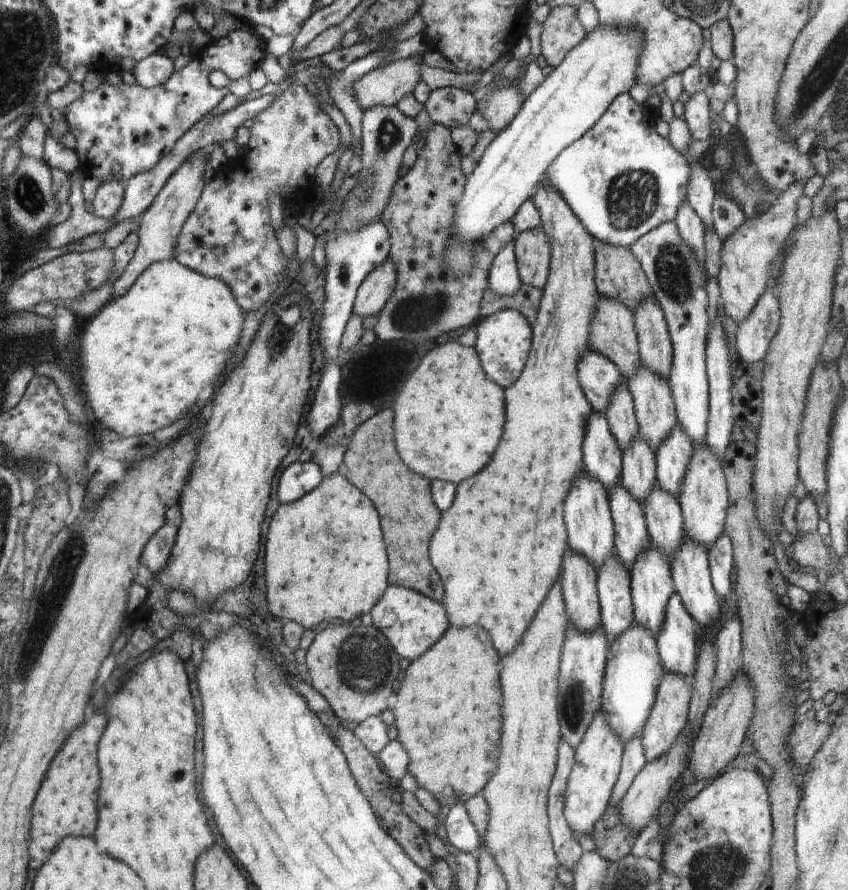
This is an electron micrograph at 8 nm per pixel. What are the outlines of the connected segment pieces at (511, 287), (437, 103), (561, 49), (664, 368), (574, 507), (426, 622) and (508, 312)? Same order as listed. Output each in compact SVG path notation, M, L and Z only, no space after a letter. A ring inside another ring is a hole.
M516 235L501 250L489 270L489 290L498 296L514 296L520 290L521 279L517 266Z
M454 87L438 88L423 106L435 124L448 128L467 126L477 106L477 94Z
M558 6L542 25L542 55L548 64L560 65L588 36L578 18L578 6Z
M656 300L642 302L634 312L641 365L658 374L660 378L670 378L675 359L673 338L669 330L665 312Z
M582 474L582 478L578 478L578 486L574 486L574 494L570 494L570 502L566 502L566 526L570 526L568 532L569 549L582 554L584 558L588 558L596 568L602 568L610 562L610 558L616 554L616 526L613 523L613 514L611 504L604 486L594 478L590 478L588 474Z
M390 585L386 589L386 596L378 606L374 606L372 614L373 625L385 633L392 643L394 650L406 660L420 658L437 645L441 638L449 631L448 612L444 612L444 604L428 598L418 591L407 587Z
M506 308L484 317L474 329L478 331L478 336L473 348L476 348L476 352L478 352L484 374L488 378L492 378L493 382L498 382L498 386L502 386L502 388L513 386L524 372L525 364L532 350L532 324L520 311Z

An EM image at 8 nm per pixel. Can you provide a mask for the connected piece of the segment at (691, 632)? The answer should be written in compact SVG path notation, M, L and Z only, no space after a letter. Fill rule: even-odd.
M675 592L664 610L664 622L655 636L665 672L676 672L692 680L698 668L699 642L694 620Z

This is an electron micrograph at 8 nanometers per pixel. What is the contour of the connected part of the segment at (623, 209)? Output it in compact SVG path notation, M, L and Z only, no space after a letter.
M629 93L622 94L601 121L585 137L568 146L541 179L541 184L550 184L565 199L596 243L624 248L635 245L658 226L676 221L679 211L686 204L688 176L692 168L672 142L656 132L655 122L659 117L659 112L646 110L644 118L644 106L636 104Z

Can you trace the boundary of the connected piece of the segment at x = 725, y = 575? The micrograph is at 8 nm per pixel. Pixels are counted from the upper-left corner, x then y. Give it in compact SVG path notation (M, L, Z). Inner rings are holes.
M723 533L717 544L708 551L712 586L718 597L726 598L732 590L732 570L734 570L734 544L728 534Z

